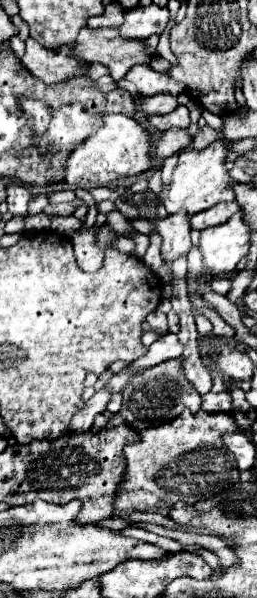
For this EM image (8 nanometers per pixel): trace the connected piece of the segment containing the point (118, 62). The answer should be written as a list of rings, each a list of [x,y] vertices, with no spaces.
[[[80,29],[72,57],[86,63],[102,63],[110,69],[112,79],[122,79],[126,71],[138,63],[148,63],[142,41],[122,39],[118,29]]]

